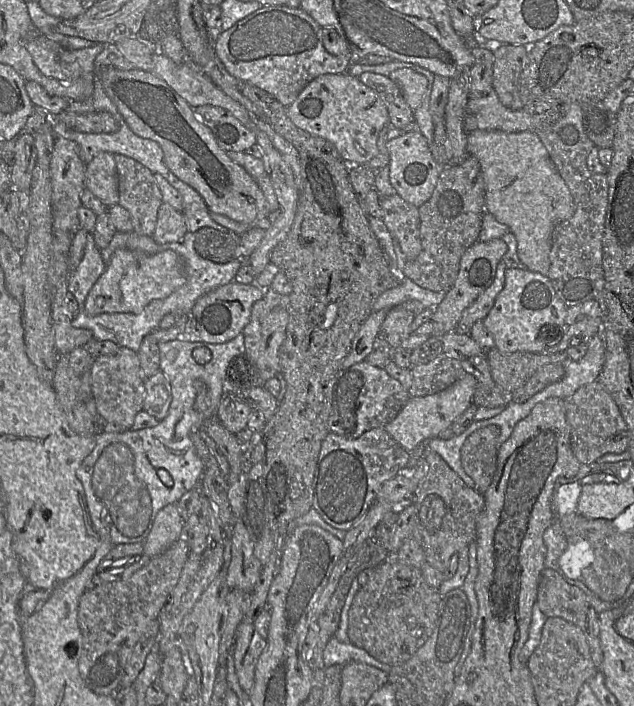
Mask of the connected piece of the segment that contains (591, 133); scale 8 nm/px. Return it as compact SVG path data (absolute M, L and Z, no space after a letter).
M603 100L581 103L582 124L588 138L598 148L611 148L616 132L616 114L612 113Z

